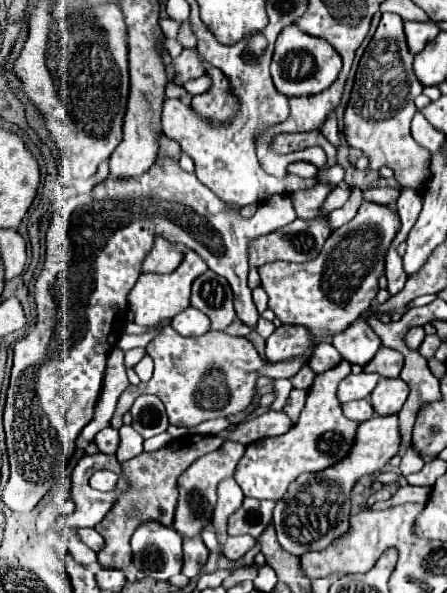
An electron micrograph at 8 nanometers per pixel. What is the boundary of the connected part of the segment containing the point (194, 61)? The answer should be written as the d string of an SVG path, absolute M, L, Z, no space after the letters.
M182 50L182 54L172 60L170 82L176 86L184 86L188 80L204 76L204 68L206 64L196 56L196 50Z

